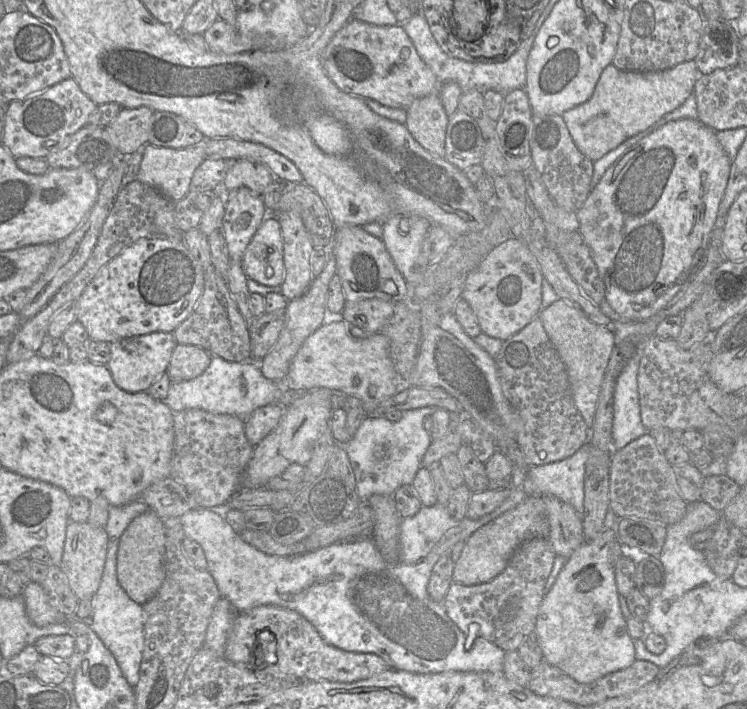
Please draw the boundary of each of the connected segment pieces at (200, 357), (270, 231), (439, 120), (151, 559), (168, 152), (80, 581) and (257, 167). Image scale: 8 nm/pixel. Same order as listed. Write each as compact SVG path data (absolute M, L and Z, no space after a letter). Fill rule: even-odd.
M177 343L166 374L171 382L192 380L205 371L211 357L209 352L199 346Z
M268 215L256 230L243 256L248 278L265 286L280 286L284 280L282 234L276 216Z
M432 93L415 100L409 106L405 125L424 149L433 156L445 158L449 119L439 93Z
M151 509L134 518L120 537L117 579L127 595L140 605L153 598L164 581L165 542L163 519Z
M205 140L182 149L157 147L148 143L143 147L143 157L137 179L176 202L189 192L194 172L205 159L207 159Z
M69 522L62 554L61 570L68 579L69 586L78 600L90 599L97 592L104 572L108 548L108 536L104 527L95 527L88 522Z
M238 159L231 163L223 186L226 191L247 187L253 193L262 196L274 179L275 176L264 164L254 160Z

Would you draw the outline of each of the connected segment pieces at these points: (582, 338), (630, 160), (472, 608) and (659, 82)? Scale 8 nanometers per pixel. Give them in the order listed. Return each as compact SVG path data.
M558 298L539 312L543 327L565 365L574 404L591 432L605 370L615 347L614 334L597 325L573 305Z
M680 119L669 122L628 148L604 173L577 211L578 232L590 249L592 259L605 286L605 301L624 321L645 321L656 315L701 268L710 234L721 200L724 196L731 168L731 160L720 145L716 131L699 120Z
M547 538L524 541L512 554L505 569L489 582L461 585L452 582L443 600L449 618L467 636L481 637L503 651L516 651L525 638L535 632L544 587L556 553Z
M694 60L656 72L621 71L611 63L601 73L592 97L562 117L578 149L595 162L682 105L694 93L698 77Z

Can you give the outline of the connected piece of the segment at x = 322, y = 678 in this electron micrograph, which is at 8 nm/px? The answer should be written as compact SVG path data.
M259 605L245 611L235 612L233 623L225 646L224 657L242 667L247 667L253 671L254 655L253 646L257 635L262 630L271 632L276 640L275 660L273 663L263 661L258 667L264 667L263 674L258 676L271 676L279 678L289 678L291 680L310 682L335 682L351 683L358 680L368 679L392 670L383 659L372 653L351 652L339 649L328 644L315 627L298 612L275 605Z

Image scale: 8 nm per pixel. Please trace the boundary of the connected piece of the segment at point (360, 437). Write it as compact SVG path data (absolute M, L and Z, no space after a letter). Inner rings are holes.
M422 407L402 411L398 422L387 420L383 415L367 415L350 441L344 445L351 463L356 491L361 504L367 503L374 494L393 496L402 485L410 485L422 467L422 459L432 443L430 433L424 427L424 419L432 416L437 408Z

